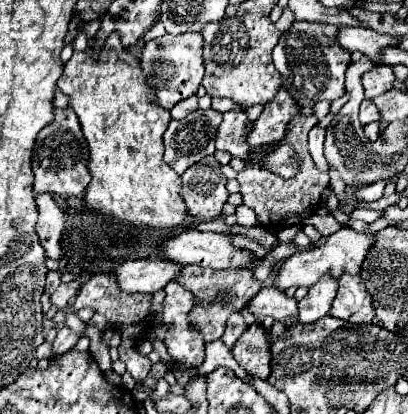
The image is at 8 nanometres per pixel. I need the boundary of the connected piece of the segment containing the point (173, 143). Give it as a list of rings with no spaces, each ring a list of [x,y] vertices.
[[[198,109],[180,121],[170,121],[164,133],[164,161],[182,175],[190,165],[216,151],[216,131],[222,115],[214,109]]]

